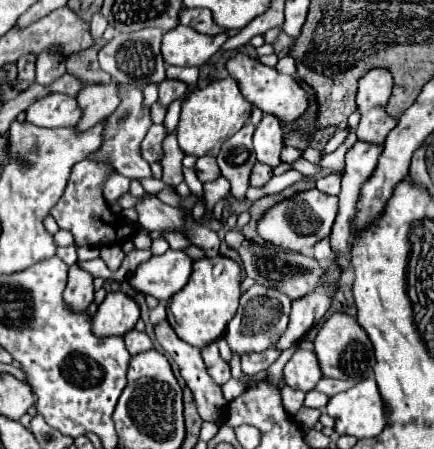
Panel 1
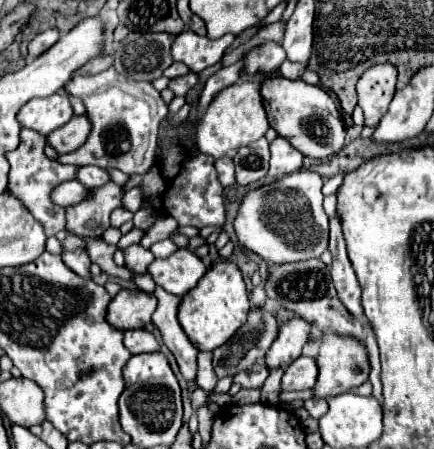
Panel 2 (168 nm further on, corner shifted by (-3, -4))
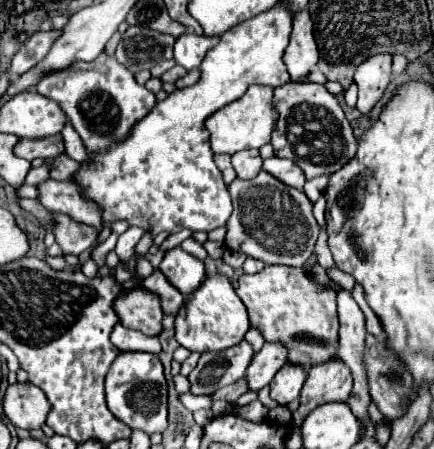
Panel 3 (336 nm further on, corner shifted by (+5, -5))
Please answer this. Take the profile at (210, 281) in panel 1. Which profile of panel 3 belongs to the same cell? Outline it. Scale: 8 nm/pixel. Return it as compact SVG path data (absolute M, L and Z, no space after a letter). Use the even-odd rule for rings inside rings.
M214 274L206 276L204 282L192 294L186 296L184 312L179 311L175 319L174 338L180 346L188 348L190 352L202 354L206 350L226 350L228 346L242 342L248 328L248 314L238 294L234 292L234 286L226 276Z

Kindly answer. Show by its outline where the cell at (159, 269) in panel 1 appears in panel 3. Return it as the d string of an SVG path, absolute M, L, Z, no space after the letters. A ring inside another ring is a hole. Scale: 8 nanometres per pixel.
M172 248L164 254L164 260L160 262L158 270L168 278L176 290L180 290L184 296L190 294L200 286L200 282L206 278L204 262L194 258L192 254L184 252L182 248Z

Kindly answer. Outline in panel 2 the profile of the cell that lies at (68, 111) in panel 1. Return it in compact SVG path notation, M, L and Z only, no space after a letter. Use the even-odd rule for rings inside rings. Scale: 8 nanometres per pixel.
M54 93L44 99L28 101L20 113L18 121L40 135L48 135L72 119L72 105L64 93Z

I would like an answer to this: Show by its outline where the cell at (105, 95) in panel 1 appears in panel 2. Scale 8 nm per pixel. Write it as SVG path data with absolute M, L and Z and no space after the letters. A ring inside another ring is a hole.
M86 115L82 117L72 117L72 121L68 121L64 127L52 131L50 135L46 135L46 145L54 147L56 153L72 153L76 151L80 145L84 145L86 137L90 133L90 121Z

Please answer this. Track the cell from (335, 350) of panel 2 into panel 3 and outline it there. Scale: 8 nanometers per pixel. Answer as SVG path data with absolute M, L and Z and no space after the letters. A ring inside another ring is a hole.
M330 358L308 370L308 380L300 392L300 408L294 412L294 424L302 426L308 412L326 402L346 402L352 392L352 372L342 358Z

